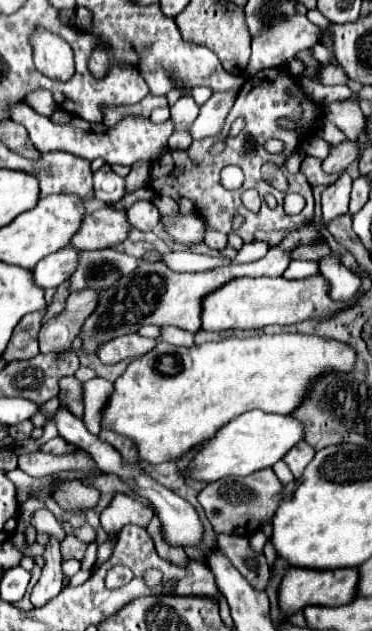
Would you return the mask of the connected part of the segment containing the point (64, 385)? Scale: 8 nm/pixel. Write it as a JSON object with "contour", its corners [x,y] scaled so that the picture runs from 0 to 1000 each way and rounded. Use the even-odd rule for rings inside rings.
{"contour":[[[172,597],[159,602],[159,615],[156,631],[161,631],[161,637],[177,640],[199,659],[220,662],[226,659],[226,643],[220,643],[220,631],[215,631],[220,609],[204,599]]]}

